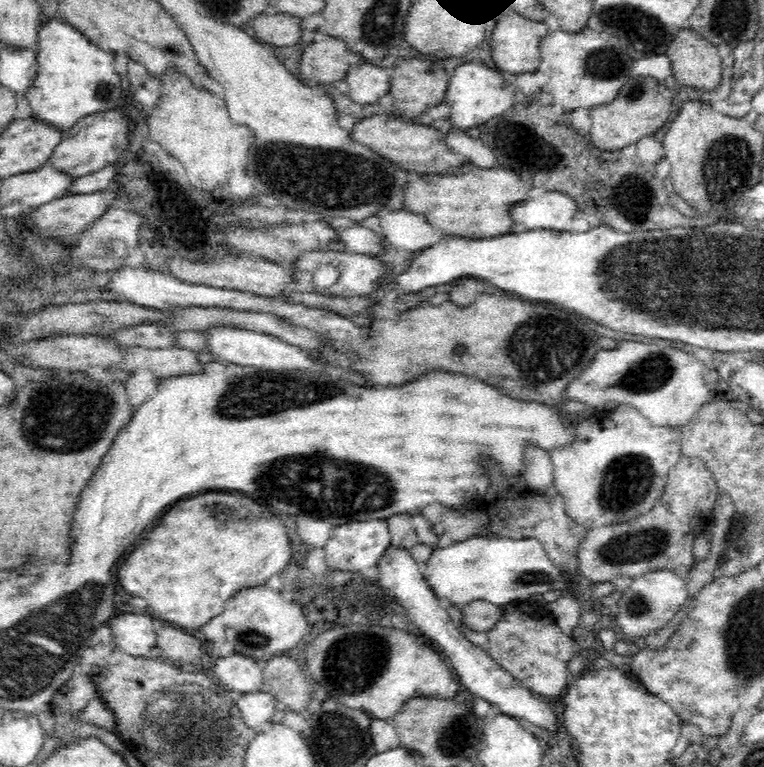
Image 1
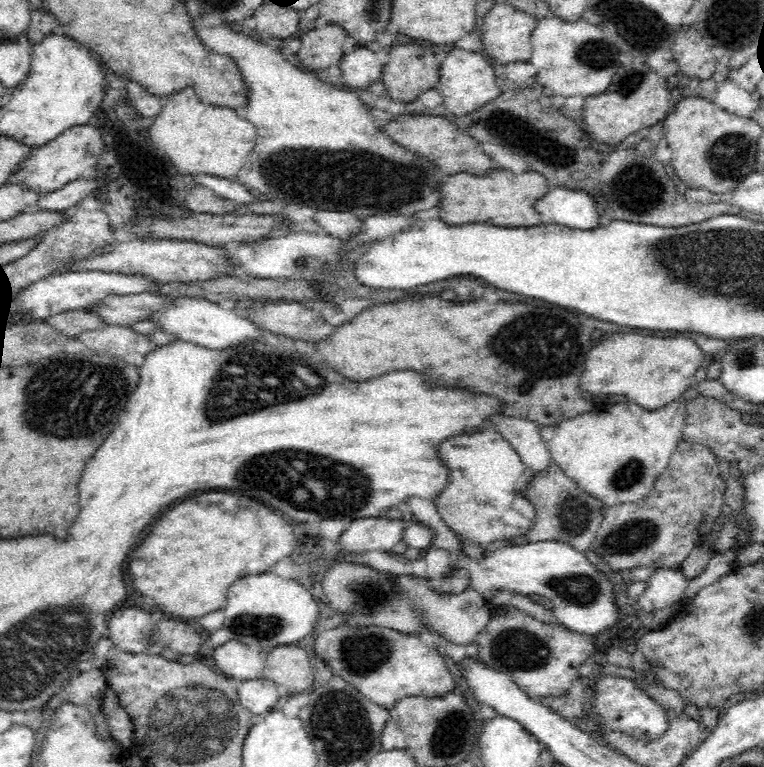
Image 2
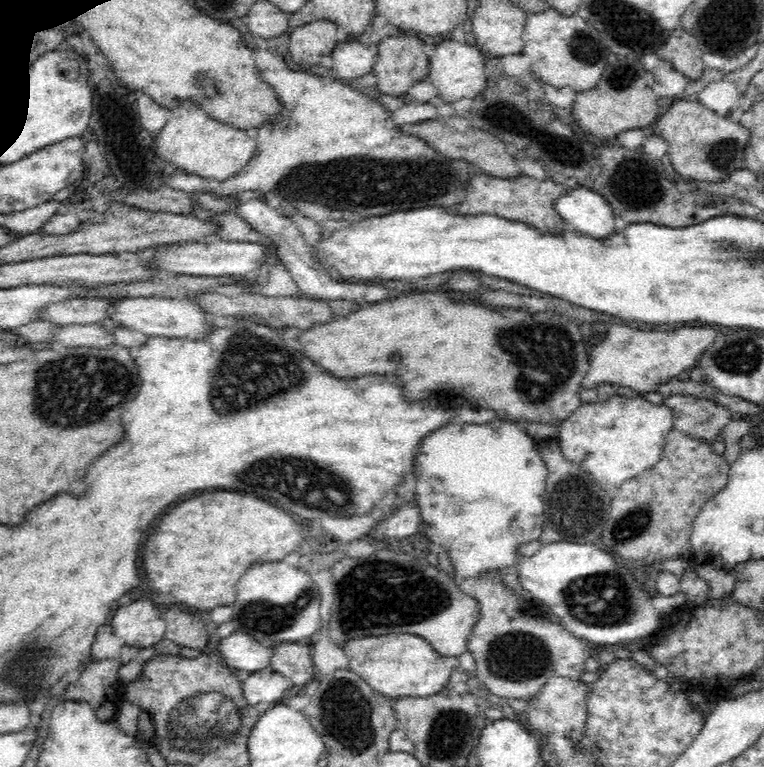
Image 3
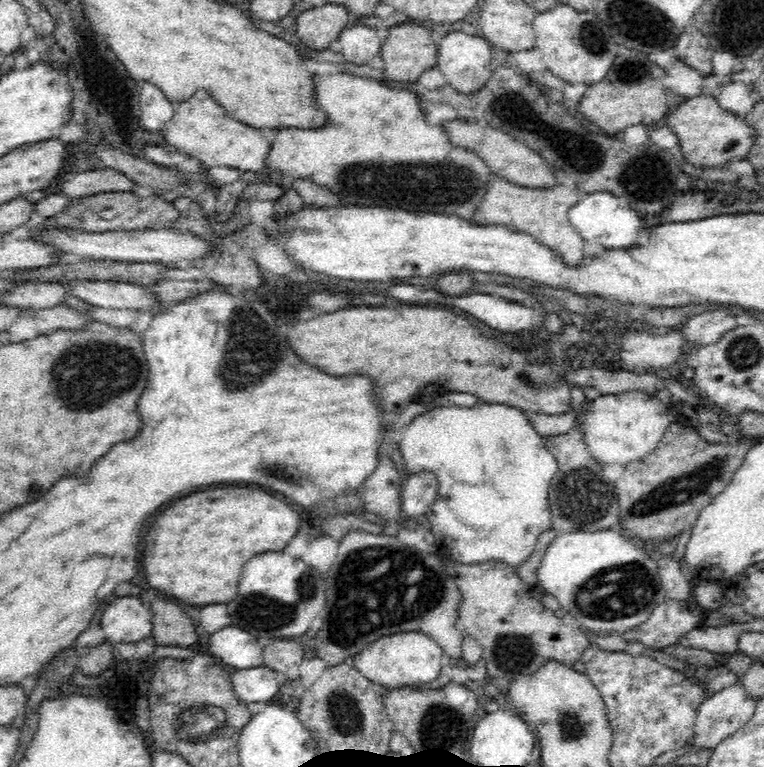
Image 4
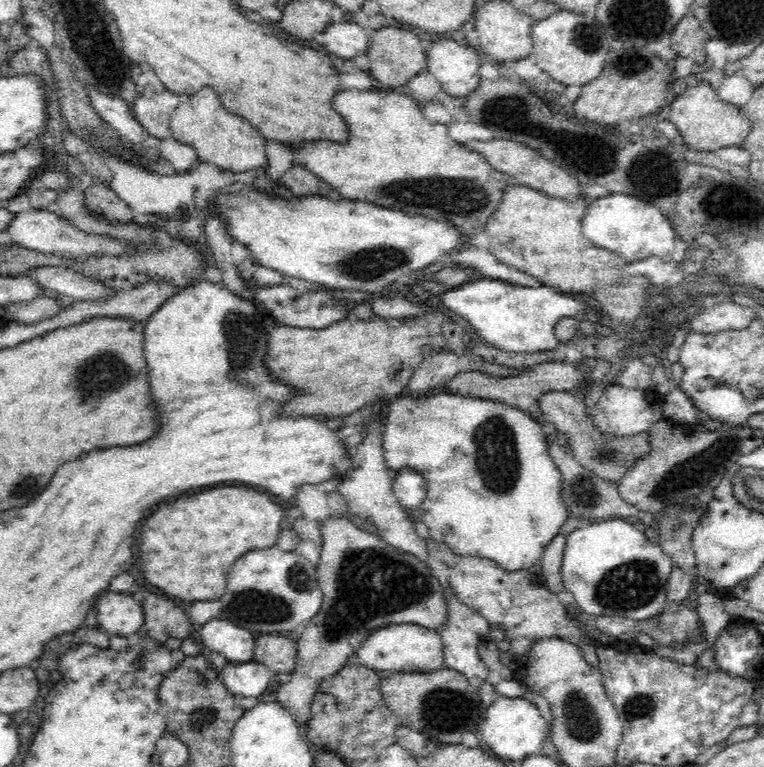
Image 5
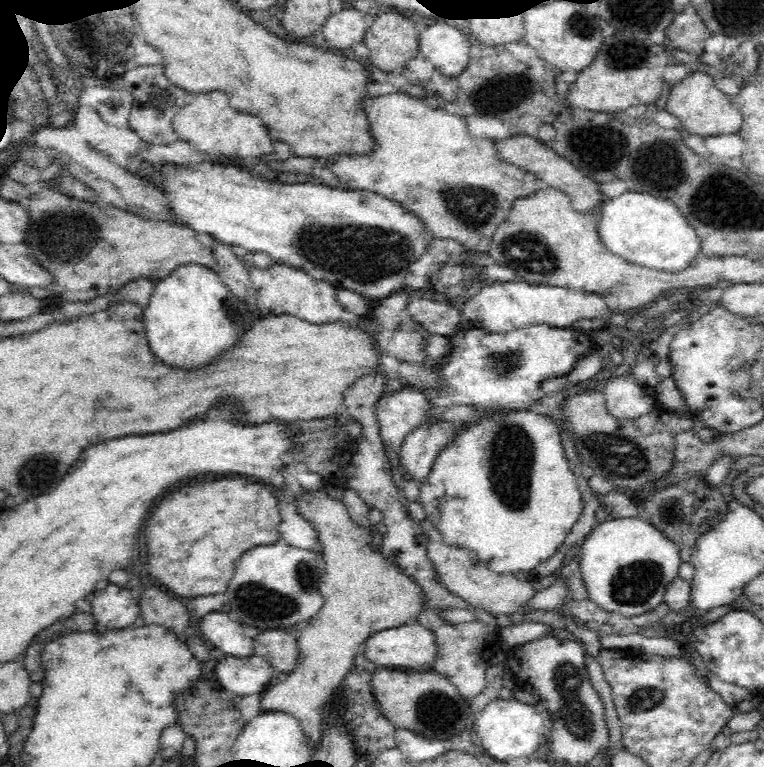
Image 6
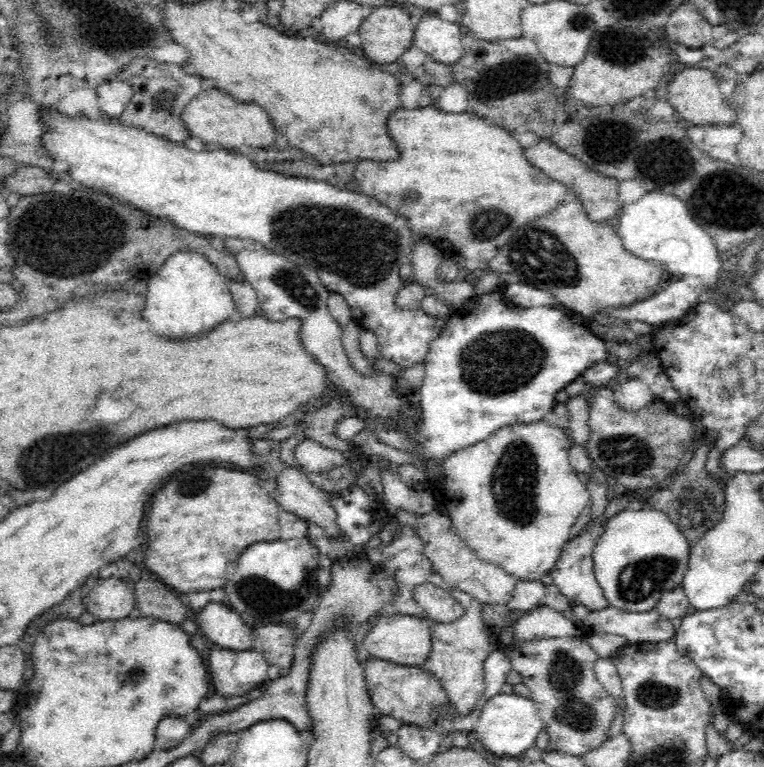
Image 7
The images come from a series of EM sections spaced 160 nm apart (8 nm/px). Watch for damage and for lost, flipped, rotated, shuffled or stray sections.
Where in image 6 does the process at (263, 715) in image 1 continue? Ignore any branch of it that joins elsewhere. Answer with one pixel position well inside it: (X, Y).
(241, 675)

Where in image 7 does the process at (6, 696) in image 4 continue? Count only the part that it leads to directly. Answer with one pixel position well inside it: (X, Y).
(8, 665)

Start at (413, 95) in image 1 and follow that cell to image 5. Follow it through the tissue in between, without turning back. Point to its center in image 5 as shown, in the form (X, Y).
(396, 55)

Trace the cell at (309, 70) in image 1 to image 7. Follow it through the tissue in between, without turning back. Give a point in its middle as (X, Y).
(308, 1)

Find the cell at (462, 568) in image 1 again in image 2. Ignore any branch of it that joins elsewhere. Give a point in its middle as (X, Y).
(585, 602)

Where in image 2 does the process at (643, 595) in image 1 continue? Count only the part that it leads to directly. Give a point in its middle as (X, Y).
(664, 588)

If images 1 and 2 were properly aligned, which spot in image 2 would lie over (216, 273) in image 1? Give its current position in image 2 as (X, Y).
(212, 268)

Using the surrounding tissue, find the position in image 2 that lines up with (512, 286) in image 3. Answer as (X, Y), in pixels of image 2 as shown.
(510, 290)

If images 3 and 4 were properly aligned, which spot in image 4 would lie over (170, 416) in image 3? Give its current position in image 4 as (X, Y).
(173, 412)

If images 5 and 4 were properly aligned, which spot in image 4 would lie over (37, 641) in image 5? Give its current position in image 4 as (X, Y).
(34, 644)

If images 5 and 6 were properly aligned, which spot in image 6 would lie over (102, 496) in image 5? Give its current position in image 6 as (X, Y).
(110, 492)

